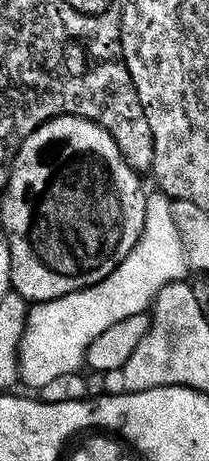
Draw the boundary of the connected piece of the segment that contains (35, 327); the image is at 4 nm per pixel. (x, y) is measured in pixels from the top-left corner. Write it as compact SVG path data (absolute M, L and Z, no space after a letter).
M153 190L145 198L145 221L143 230L131 246L127 258L107 274L98 284L93 284L90 288L81 288L77 292L72 292L66 296L60 296L54 300L43 300L34 303L25 315L25 329L21 345L17 351L17 371L20 383L26 384L29 390L39 390L47 386L47 382L52 382L54 378L59 378L63 374L81 372L85 364L85 353L89 351L91 342L107 330L107 326L115 326L115 322L123 322L128 316L134 316L140 312L145 312L157 299L159 290L164 284L176 284L186 279L185 272L190 271L189 263L185 261L185 247L179 238L179 230L175 226L173 217L173 201L160 190Z

